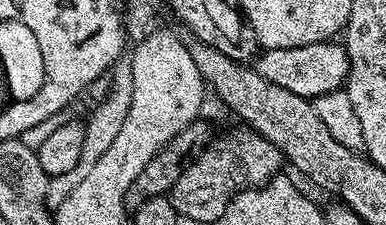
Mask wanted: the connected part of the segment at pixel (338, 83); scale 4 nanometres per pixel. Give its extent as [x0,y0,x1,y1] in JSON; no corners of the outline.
[255,40,349,99]

